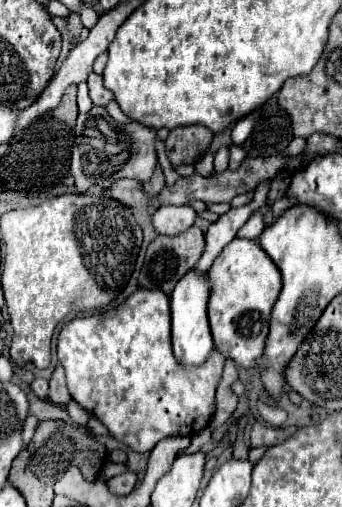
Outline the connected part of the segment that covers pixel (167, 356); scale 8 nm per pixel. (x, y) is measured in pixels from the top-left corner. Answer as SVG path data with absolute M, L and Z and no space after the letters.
M138 288L120 306L108 312L86 318L72 318L68 324L64 324L58 334L58 360L66 370L70 396L92 416L100 418L116 440L124 442L136 452L150 452L160 440L168 436L190 438L210 424L216 412L214 392L226 358L214 348L204 366L196 366L196 370L180 366L172 352L168 296L162 290Z

